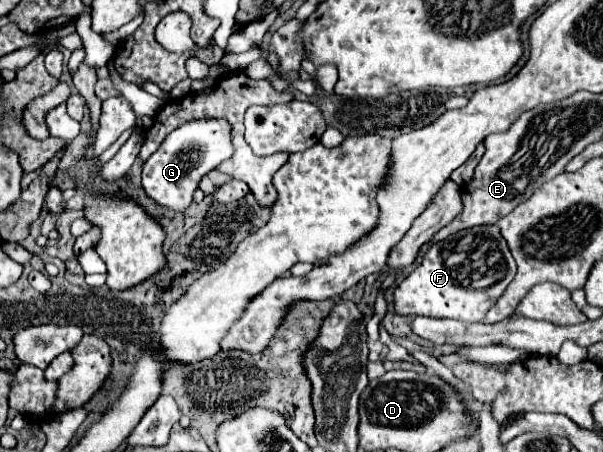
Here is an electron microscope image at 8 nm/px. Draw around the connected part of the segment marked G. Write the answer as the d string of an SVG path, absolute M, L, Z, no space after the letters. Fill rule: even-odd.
M199 120L187 122L173 130L159 150L143 166L143 188L149 198L159 206L173 212L185 212L193 202L193 192L201 176L215 166L215 160L231 156L231 126L223 120Z

